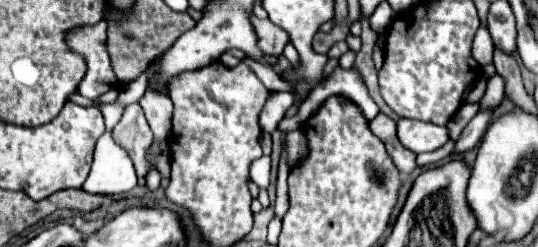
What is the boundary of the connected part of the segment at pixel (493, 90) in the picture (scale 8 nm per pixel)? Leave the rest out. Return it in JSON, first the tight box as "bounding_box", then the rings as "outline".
{"bounding_box":[481,74,505,108],"outline":[[[499,74],[491,76],[491,78],[487,80],[485,96],[481,98],[481,108],[487,108],[489,104],[491,104],[491,106],[493,106],[493,104],[499,106],[501,100],[503,100],[503,94],[505,94],[505,82],[503,82],[503,78],[501,78]]]}

